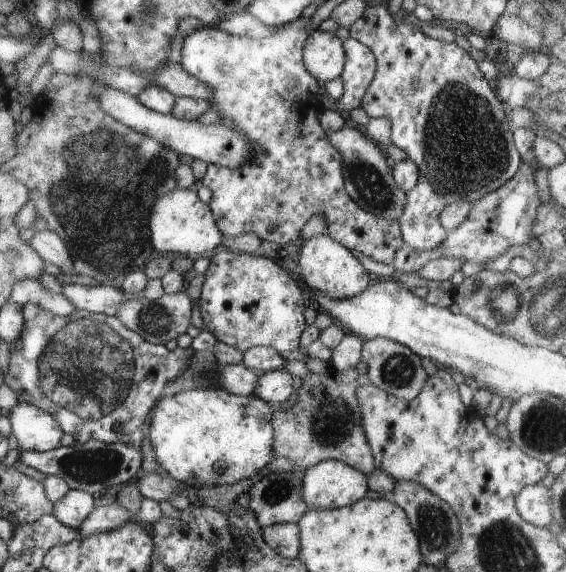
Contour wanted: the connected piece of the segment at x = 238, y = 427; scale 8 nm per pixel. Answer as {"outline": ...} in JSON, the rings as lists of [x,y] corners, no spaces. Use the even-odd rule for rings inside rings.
{"outline":[[[199,387],[197,389],[190,389],[188,391],[182,391],[176,395],[170,395],[169,397],[162,397],[158,405],[154,407],[152,415],[150,415],[150,429],[148,429],[148,439],[152,443],[152,449],[156,453],[157,462],[160,467],[167,471],[172,478],[180,483],[185,483],[187,486],[199,489],[210,489],[217,485],[233,485],[242,479],[248,479],[248,477],[254,477],[264,467],[266,469],[272,460],[276,457],[274,452],[274,429],[271,424],[271,417],[275,411],[272,411],[272,407],[268,405],[263,399],[254,395],[239,396],[226,393],[226,391],[219,390],[212,387]]]}

